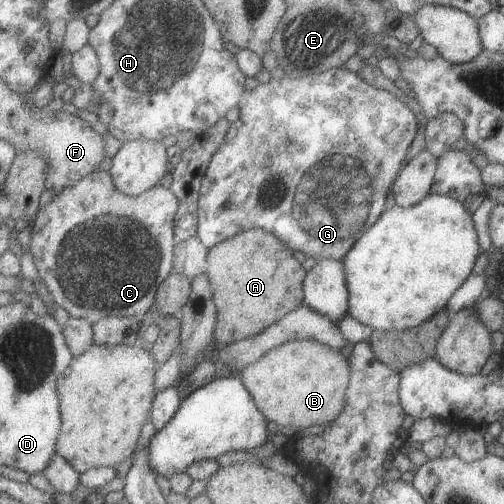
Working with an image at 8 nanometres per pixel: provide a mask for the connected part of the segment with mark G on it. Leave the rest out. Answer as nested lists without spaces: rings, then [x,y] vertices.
[[[342,67],[302,79],[287,78],[286,75],[282,75],[279,78],[272,78],[268,83],[259,83],[254,89],[249,89],[244,93],[240,102],[241,118],[235,124],[231,123],[231,130],[229,130],[225,142],[221,144],[221,148],[217,150],[217,154],[213,156],[209,170],[206,172],[205,180],[203,180],[198,212],[199,238],[205,243],[205,246],[211,248],[211,246],[215,246],[215,244],[219,244],[219,242],[223,242],[223,240],[227,240],[231,236],[234,237],[242,232],[257,229],[257,226],[259,226],[259,228],[263,228],[267,232],[277,234],[293,250],[303,252],[306,257],[310,256],[316,261],[321,259],[344,261],[347,258],[347,254],[353,250],[353,246],[357,244],[357,241],[363,238],[363,234],[367,234],[367,230],[386,212],[388,205],[392,202],[391,198],[395,182],[399,180],[399,176],[401,176],[408,163],[405,161],[407,152],[409,152],[415,136],[419,136],[417,135],[419,122],[415,112],[399,99],[387,90],[373,88],[365,78],[361,78],[356,72],[344,70]]]

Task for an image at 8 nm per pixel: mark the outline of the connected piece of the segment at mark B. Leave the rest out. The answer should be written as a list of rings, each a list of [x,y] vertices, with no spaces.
[[[307,338],[272,348],[259,362],[242,370],[240,376],[265,418],[276,423],[282,431],[301,432],[313,424],[332,423],[346,409],[351,365],[340,350],[315,338]]]

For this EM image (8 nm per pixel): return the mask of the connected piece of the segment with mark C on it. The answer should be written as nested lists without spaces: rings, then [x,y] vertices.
[[[109,170],[95,171],[83,178],[78,185],[69,186],[67,190],[63,190],[63,194],[56,194],[52,197],[52,201],[41,208],[35,224],[32,226],[31,234],[31,251],[34,254],[37,268],[39,268],[39,279],[46,285],[56,306],[66,309],[70,317],[89,319],[94,325],[96,322],[102,321],[104,318],[111,317],[135,317],[140,323],[145,322],[147,313],[158,296],[159,287],[162,282],[171,276],[174,271],[175,248],[178,244],[176,238],[176,221],[178,216],[180,200],[170,188],[161,185],[147,190],[146,193],[137,197],[129,196],[118,186],[115,186],[113,175]]]

